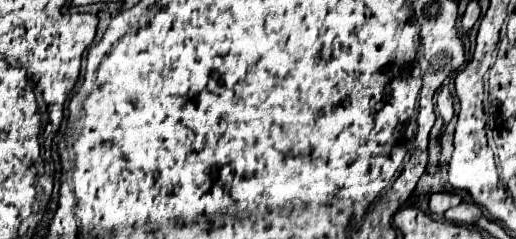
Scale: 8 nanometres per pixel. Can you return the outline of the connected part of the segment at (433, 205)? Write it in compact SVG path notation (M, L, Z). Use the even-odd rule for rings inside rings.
M434 192L430 196L430 212L434 216L444 216L444 212L452 206L458 206L462 200L458 194L452 194L452 192Z

